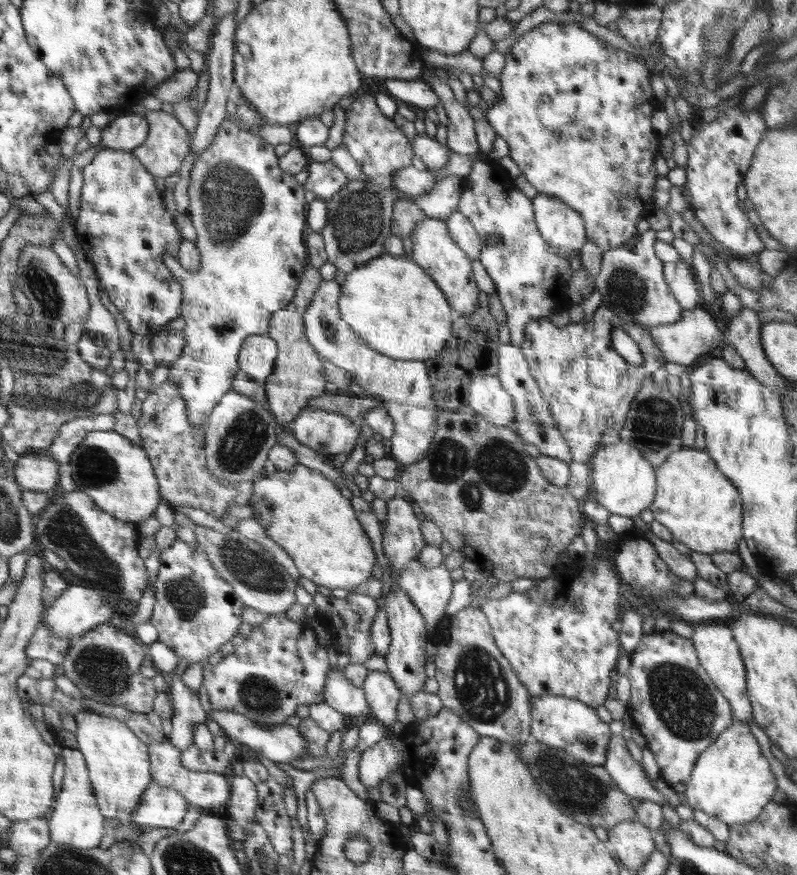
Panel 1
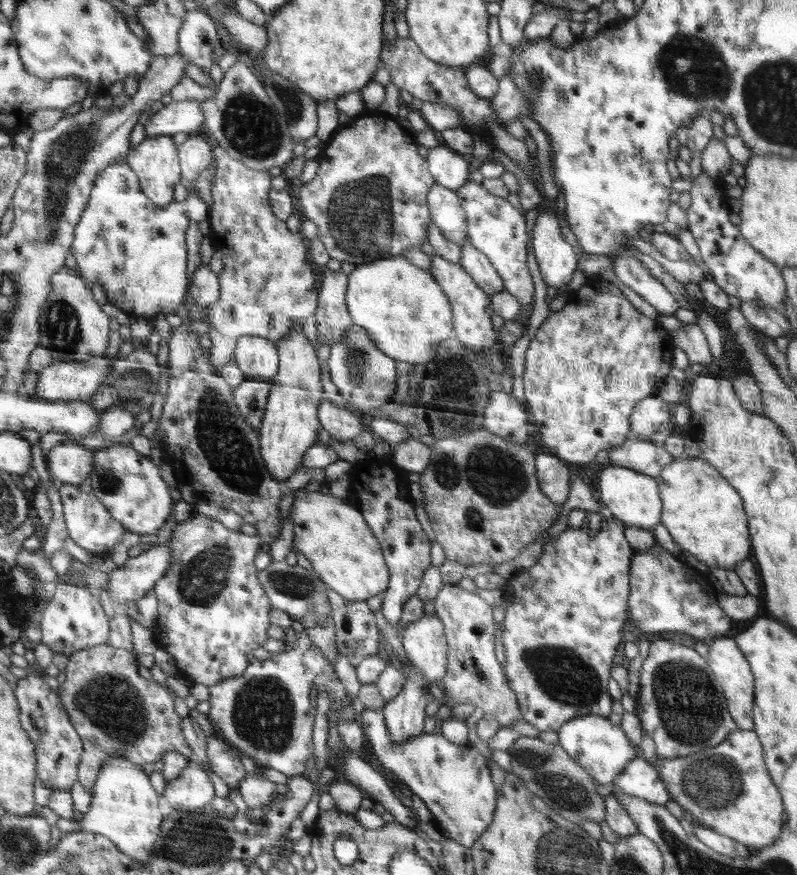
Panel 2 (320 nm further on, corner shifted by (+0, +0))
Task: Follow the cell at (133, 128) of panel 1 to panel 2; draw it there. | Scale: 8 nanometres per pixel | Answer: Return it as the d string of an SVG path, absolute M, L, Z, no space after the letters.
M196 100L172 101L153 112L143 125L146 136L172 136L178 132L197 134L204 131L205 114Z

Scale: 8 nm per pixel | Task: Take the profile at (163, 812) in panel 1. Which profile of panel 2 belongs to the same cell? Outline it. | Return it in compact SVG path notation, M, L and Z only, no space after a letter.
M192 761L170 782L160 783L164 805L170 810L198 811L211 806L215 797L210 777L198 762Z

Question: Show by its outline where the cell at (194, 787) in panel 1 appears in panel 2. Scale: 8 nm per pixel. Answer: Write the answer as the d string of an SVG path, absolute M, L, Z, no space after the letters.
M247 773L237 790L247 802L250 810L253 808L266 808L273 802L274 796L279 794L280 787L269 779Z

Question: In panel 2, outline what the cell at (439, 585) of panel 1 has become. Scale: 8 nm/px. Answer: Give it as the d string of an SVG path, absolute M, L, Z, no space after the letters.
M435 613L423 614L401 633L407 657L428 683L443 680L448 662L444 625Z

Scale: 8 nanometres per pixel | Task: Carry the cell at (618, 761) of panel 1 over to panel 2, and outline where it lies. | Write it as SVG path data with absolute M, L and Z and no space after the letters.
M642 755L631 760L622 774L607 788L607 790L614 789L661 805L672 799L667 786L658 774L657 768L648 763Z

